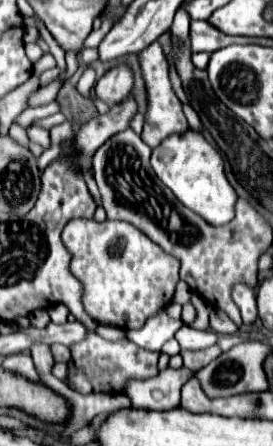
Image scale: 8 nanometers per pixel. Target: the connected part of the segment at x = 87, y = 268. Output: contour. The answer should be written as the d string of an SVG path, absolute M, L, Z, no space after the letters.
M72 219L62 231L62 241L72 253L70 271L84 285L82 303L94 321L120 329L140 329L150 315L170 303L178 283L180 261L164 253L130 223Z

